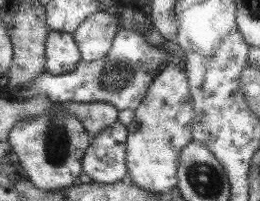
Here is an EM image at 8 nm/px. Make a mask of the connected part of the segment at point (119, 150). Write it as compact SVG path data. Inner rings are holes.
M119 121L92 138L82 158L82 171L94 183L130 183L125 162L128 128Z

